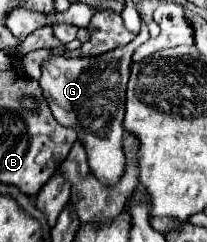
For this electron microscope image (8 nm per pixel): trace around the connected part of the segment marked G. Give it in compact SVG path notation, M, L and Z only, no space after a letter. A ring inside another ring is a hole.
M141 28L139 34L131 44L127 46L119 46L115 50L109 50L105 54L99 56L81 56L81 58L63 58L63 56L53 56L47 62L41 64L41 78L39 78L39 86L43 92L43 98L47 100L53 118L63 124L63 126L71 126L77 130L79 134L79 142L85 146L87 158L89 158L89 168L91 172L97 176L99 182L107 184L107 186L115 186L123 172L125 172L125 150L123 150L123 114L125 114L125 86L129 80L129 66L131 66L131 52L143 44L149 38L147 28Z

